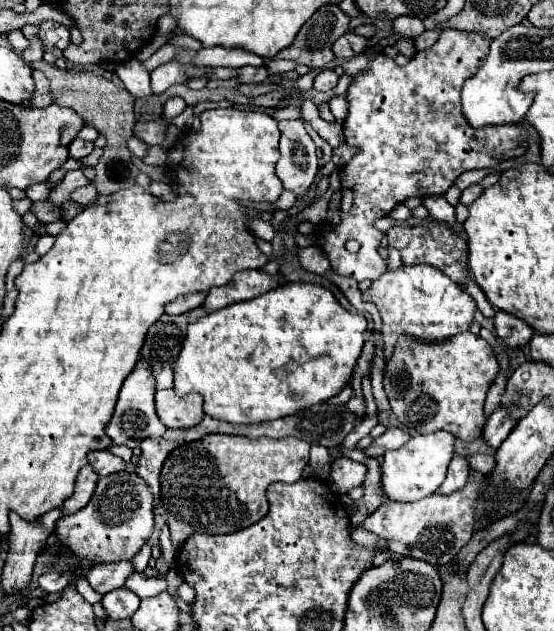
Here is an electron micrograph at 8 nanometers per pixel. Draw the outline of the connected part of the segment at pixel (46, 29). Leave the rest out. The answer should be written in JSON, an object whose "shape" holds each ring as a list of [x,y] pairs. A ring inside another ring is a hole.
{"shape":[[[45,20],[41,22],[39,26],[39,32],[37,32],[39,40],[45,44],[45,46],[57,46],[59,50],[67,48],[67,44],[71,42],[69,38],[69,28],[59,24],[59,22],[53,22],[53,20]]]}

